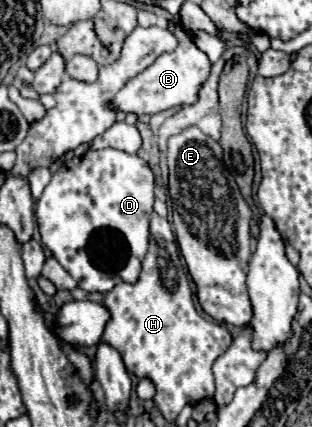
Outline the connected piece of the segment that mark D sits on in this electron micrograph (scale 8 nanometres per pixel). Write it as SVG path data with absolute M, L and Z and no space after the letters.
M116 148L90 150L84 156L64 162L52 176L36 202L36 218L42 242L50 248L56 260L72 274L78 286L86 292L108 292L118 282L136 282L140 262L148 250L148 224L154 204L154 174L148 164L136 154L126 154Z

